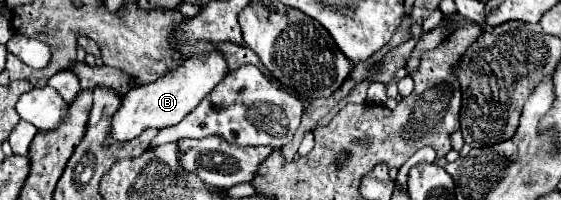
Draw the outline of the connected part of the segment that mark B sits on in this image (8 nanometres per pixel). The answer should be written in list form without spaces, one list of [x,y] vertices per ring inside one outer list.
[[[213,52],[213,56],[191,58],[181,68],[173,70],[167,78],[135,88],[121,98],[121,106],[111,118],[105,146],[111,146],[115,142],[129,142],[147,128],[167,128],[179,124],[219,84],[225,74],[225,58],[219,52]]]

